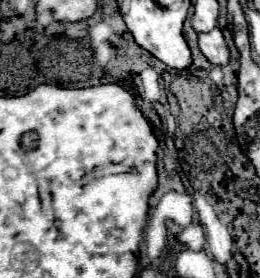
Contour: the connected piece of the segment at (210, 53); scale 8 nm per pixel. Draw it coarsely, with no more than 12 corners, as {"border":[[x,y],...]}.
{"border":[[219,28],[199,34],[199,50],[211,64],[229,62]]}

